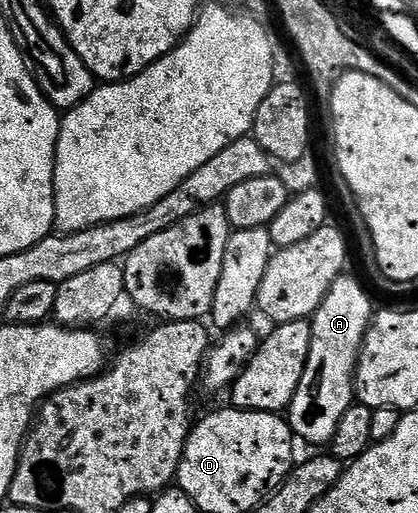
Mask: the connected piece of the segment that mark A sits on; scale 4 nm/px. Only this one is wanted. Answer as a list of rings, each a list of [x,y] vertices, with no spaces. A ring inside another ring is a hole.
[[[343,273],[328,289],[322,304],[310,319],[312,329],[312,345],[308,349],[308,365],[304,365],[304,377],[300,377],[300,385],[292,397],[288,408],[288,422],[291,431],[299,440],[306,443],[329,444],[330,438],[336,433],[336,425],[340,425],[340,417],[348,413],[348,409],[356,401],[354,394],[354,371],[358,368],[358,355],[362,352],[362,342],[370,328],[370,323],[376,314],[376,306],[370,300],[368,292],[362,288],[358,279],[353,279],[350,273]]]

